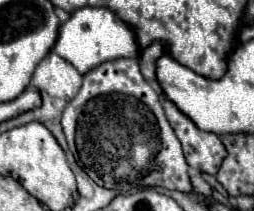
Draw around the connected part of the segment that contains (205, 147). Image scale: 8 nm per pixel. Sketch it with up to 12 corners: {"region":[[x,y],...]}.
{"region":[[161,92],[187,164],[215,174],[227,156],[221,138],[199,130]]}

